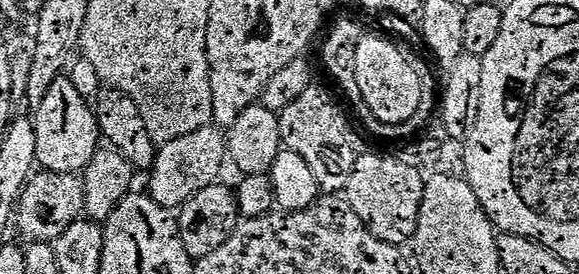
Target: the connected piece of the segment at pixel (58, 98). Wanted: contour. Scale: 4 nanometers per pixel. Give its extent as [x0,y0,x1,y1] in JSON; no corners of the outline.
[32,77,100,174]

